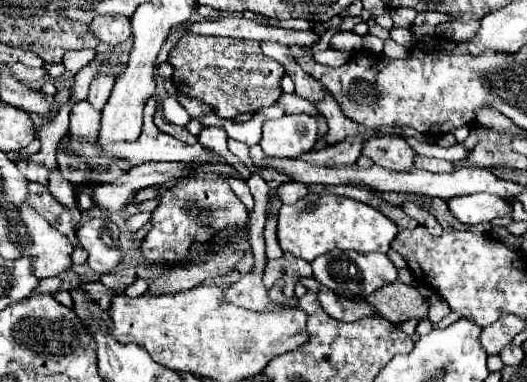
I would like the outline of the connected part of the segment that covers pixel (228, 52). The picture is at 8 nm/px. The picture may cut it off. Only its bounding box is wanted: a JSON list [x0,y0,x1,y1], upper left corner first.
[169,35,285,119]

